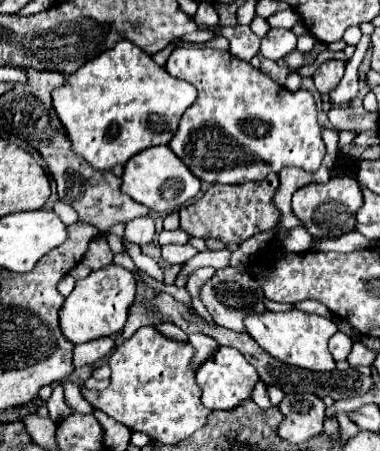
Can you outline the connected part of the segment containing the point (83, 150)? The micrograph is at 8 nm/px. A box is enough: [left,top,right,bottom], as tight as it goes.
[51,40,197,172]

